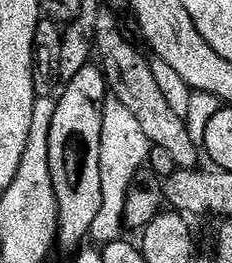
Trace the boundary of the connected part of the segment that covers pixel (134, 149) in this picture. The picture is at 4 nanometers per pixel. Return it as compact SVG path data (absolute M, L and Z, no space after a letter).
M114 98L105 102L103 110L103 138L101 139L101 153L99 154L99 170L103 182L103 206L91 222L89 240L97 246L110 244L112 240L120 240L125 228L125 203L127 190L137 179L138 172L146 167L149 159L151 145L143 129L139 126L138 119L130 110Z

